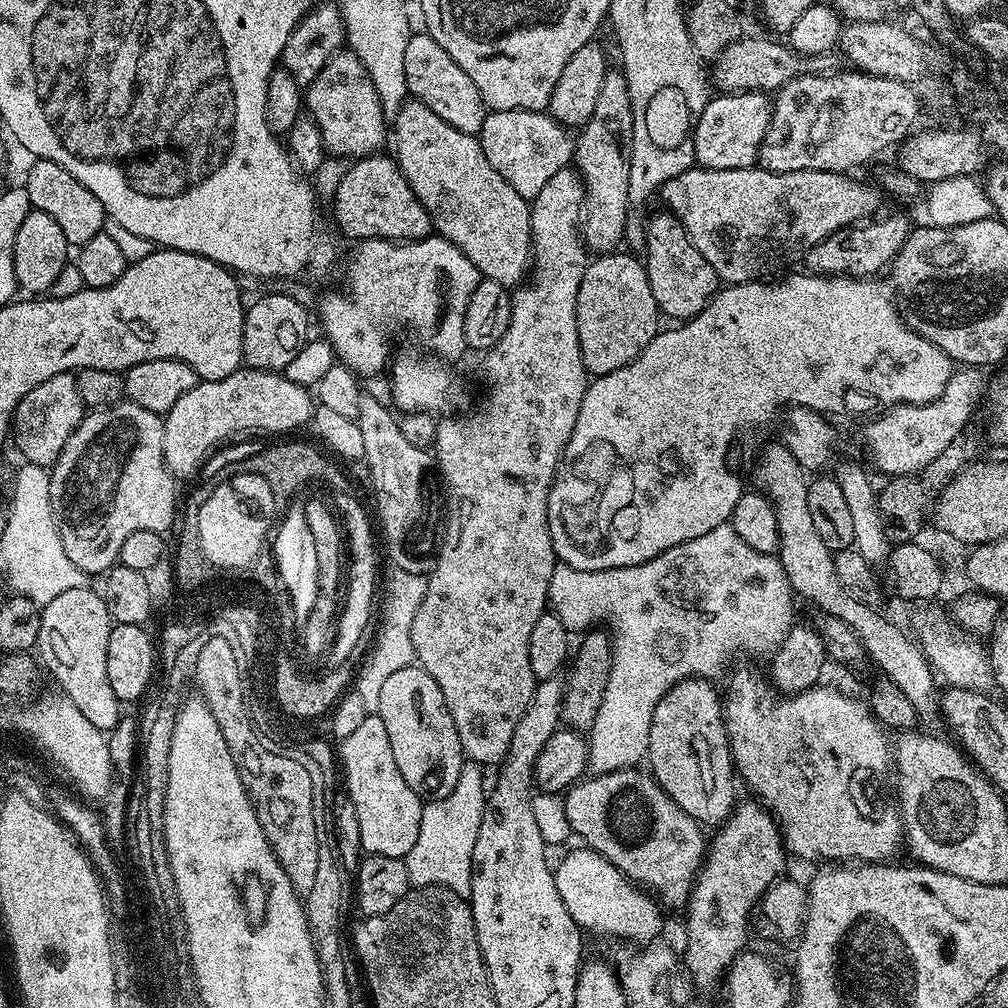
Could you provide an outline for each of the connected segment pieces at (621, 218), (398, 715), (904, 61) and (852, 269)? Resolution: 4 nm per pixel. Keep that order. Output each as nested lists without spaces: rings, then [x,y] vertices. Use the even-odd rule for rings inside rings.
[[[608,70],[604,74],[602,90],[598,94],[598,107],[579,129],[574,140],[574,168],[584,187],[584,203],[580,217],[580,239],[592,254],[608,254],[624,239],[627,216],[627,176],[629,157],[616,137],[612,120],[627,121],[630,116],[628,83],[623,71]]]
[[[419,666],[398,670],[382,687],[378,714],[382,718],[382,726],[386,726],[386,735],[390,737],[390,750],[394,750],[394,762],[398,762],[398,770],[402,770],[402,778],[409,787],[421,793],[429,792],[429,797],[432,798],[449,796],[458,782],[460,768],[466,763],[466,757],[462,742],[458,738],[458,730],[454,726],[454,718],[446,706],[446,698],[442,698],[442,690],[438,690],[434,678]]]
[[[852,22],[841,27],[839,51],[844,51],[844,56],[852,63],[853,69],[867,75],[905,82],[919,81],[928,72],[925,53],[920,51],[921,41],[896,24],[884,23]]]
[[[902,214],[875,220],[843,228],[841,232],[830,234],[822,243],[814,245],[806,257],[806,264],[812,267],[809,269],[828,278],[857,278],[856,276],[874,275],[883,264],[883,268],[891,265],[909,236],[909,217]]]

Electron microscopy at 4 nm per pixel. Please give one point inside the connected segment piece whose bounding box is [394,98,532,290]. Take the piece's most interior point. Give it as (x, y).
(470, 204)

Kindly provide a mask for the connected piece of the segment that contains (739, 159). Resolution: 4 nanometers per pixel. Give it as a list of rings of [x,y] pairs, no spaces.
[[[737,92],[716,94],[712,101],[705,103],[694,122],[691,147],[699,167],[714,170],[751,168],[757,163],[760,143],[772,117],[769,97],[762,92]]]

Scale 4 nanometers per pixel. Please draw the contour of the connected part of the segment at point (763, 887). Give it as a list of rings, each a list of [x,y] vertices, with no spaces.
[[[737,807],[723,822],[712,845],[707,845],[706,859],[701,863],[692,893],[688,895],[683,913],[684,936],[688,941],[684,944],[682,964],[687,979],[697,989],[712,988],[716,983],[717,987],[721,983],[733,960],[745,951],[744,939],[748,936],[748,911],[752,908],[752,899],[766,893],[782,876],[780,871],[786,857],[782,833],[775,819],[763,807],[755,807]]]

